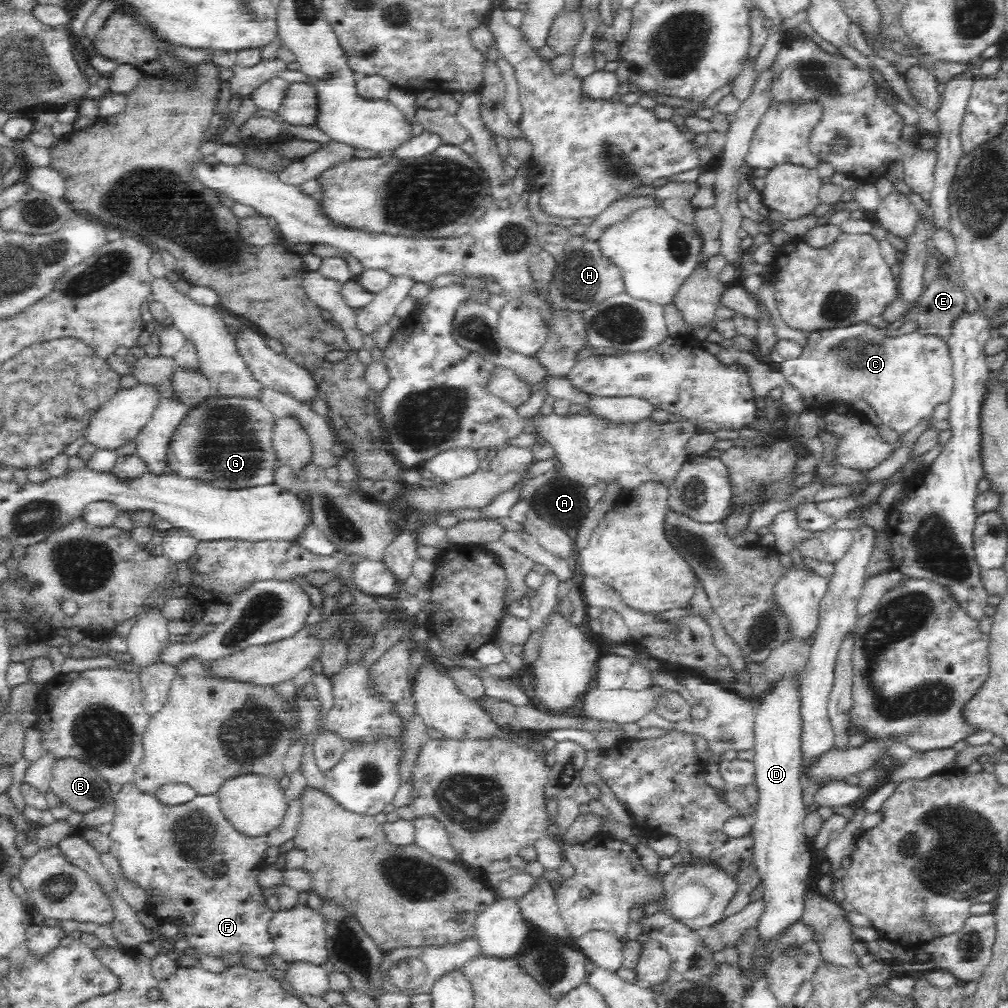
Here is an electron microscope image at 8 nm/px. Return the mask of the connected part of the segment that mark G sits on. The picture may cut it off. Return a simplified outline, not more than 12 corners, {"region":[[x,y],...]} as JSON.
{"region":[[212,389],[165,448],[176,476],[272,484],[274,413]]}

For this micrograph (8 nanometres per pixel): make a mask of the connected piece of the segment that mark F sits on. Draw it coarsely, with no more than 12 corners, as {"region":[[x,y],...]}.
{"region":[[217,793],[113,794],[109,853],[202,955],[275,953]]}

